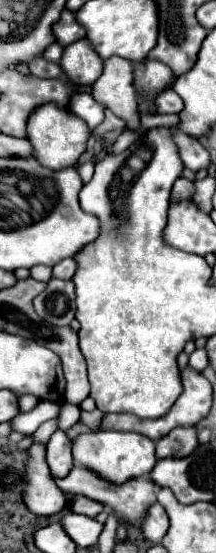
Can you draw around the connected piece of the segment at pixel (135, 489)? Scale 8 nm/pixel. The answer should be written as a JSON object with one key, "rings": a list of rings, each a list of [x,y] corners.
{"rings":[[[74,466],[72,472],[64,478],[56,478],[56,484],[64,490],[64,492],[72,492],[76,496],[88,496],[92,500],[98,500],[110,508],[116,508],[116,516],[122,516],[126,522],[140,526],[140,516],[144,514],[144,508],[148,504],[154,504],[156,500],[156,484],[150,480],[150,476],[138,476],[134,480],[128,480],[124,484],[112,484],[108,480],[104,480],[102,476],[98,476],[96,472],[92,472],[90,468],[84,466]]]}

